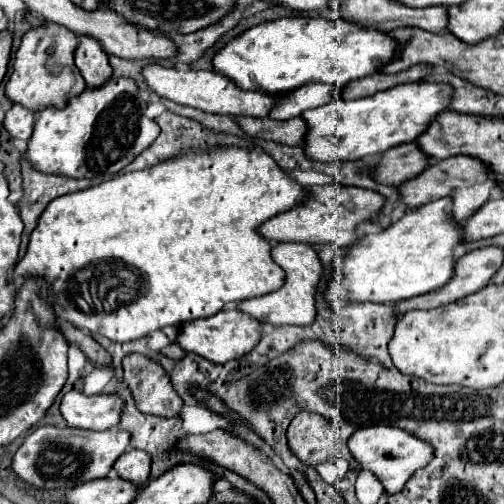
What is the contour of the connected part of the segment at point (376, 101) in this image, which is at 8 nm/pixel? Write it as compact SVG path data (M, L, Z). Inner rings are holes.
M444 83L396 85L392 89L354 101L334 97L330 103L302 113L302 119L308 125L308 133L304 137L304 155L322 163L346 163L368 155L380 155L402 143L416 141L420 131L424 131L428 123L448 107L450 101L452 87Z

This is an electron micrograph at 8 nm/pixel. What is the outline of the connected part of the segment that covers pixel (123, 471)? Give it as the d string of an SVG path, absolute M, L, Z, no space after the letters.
M130 449L118 457L112 469L120 479L142 485L150 475L150 455L140 449Z

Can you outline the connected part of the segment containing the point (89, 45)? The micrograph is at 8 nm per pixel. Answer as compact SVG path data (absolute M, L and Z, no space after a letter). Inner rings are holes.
M82 37L82 43L74 51L74 63L80 69L88 89L102 87L112 77L108 55L92 37Z

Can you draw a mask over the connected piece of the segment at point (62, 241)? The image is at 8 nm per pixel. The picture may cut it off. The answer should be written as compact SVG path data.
M226 147L226 149L212 149L210 153L206 153L206 151L186 153L186 155L180 155L178 159L164 161L156 167L116 175L114 179L94 185L90 189L84 189L78 193L68 193L68 195L62 195L62 197L56 197L54 201L50 201L48 207L44 209L44 213L40 215L36 229L30 235L28 251L26 251L24 259L18 263L18 267L14 269L16 273L12 273L10 283L12 281L16 283L16 279L20 281L20 279L30 279L30 277L32 279L42 277L44 281L50 283L52 297L46 301L54 307L54 313L58 319L64 319L78 329L86 329L90 333L100 333L116 343L140 339L140 337L146 337L148 333L164 329L168 325L180 325L180 323L186 323L186 321L192 321L198 317L214 315L226 303L244 301L248 297L260 297L260 295L280 289L280 285L284 283L284 271L272 261L270 243L262 235L258 235L256 227L262 225L272 215L278 215L278 213L288 211L290 207L296 207L302 199L304 199L302 185L298 185L294 179L290 179L288 173L282 171L270 155L266 155L258 149Z

